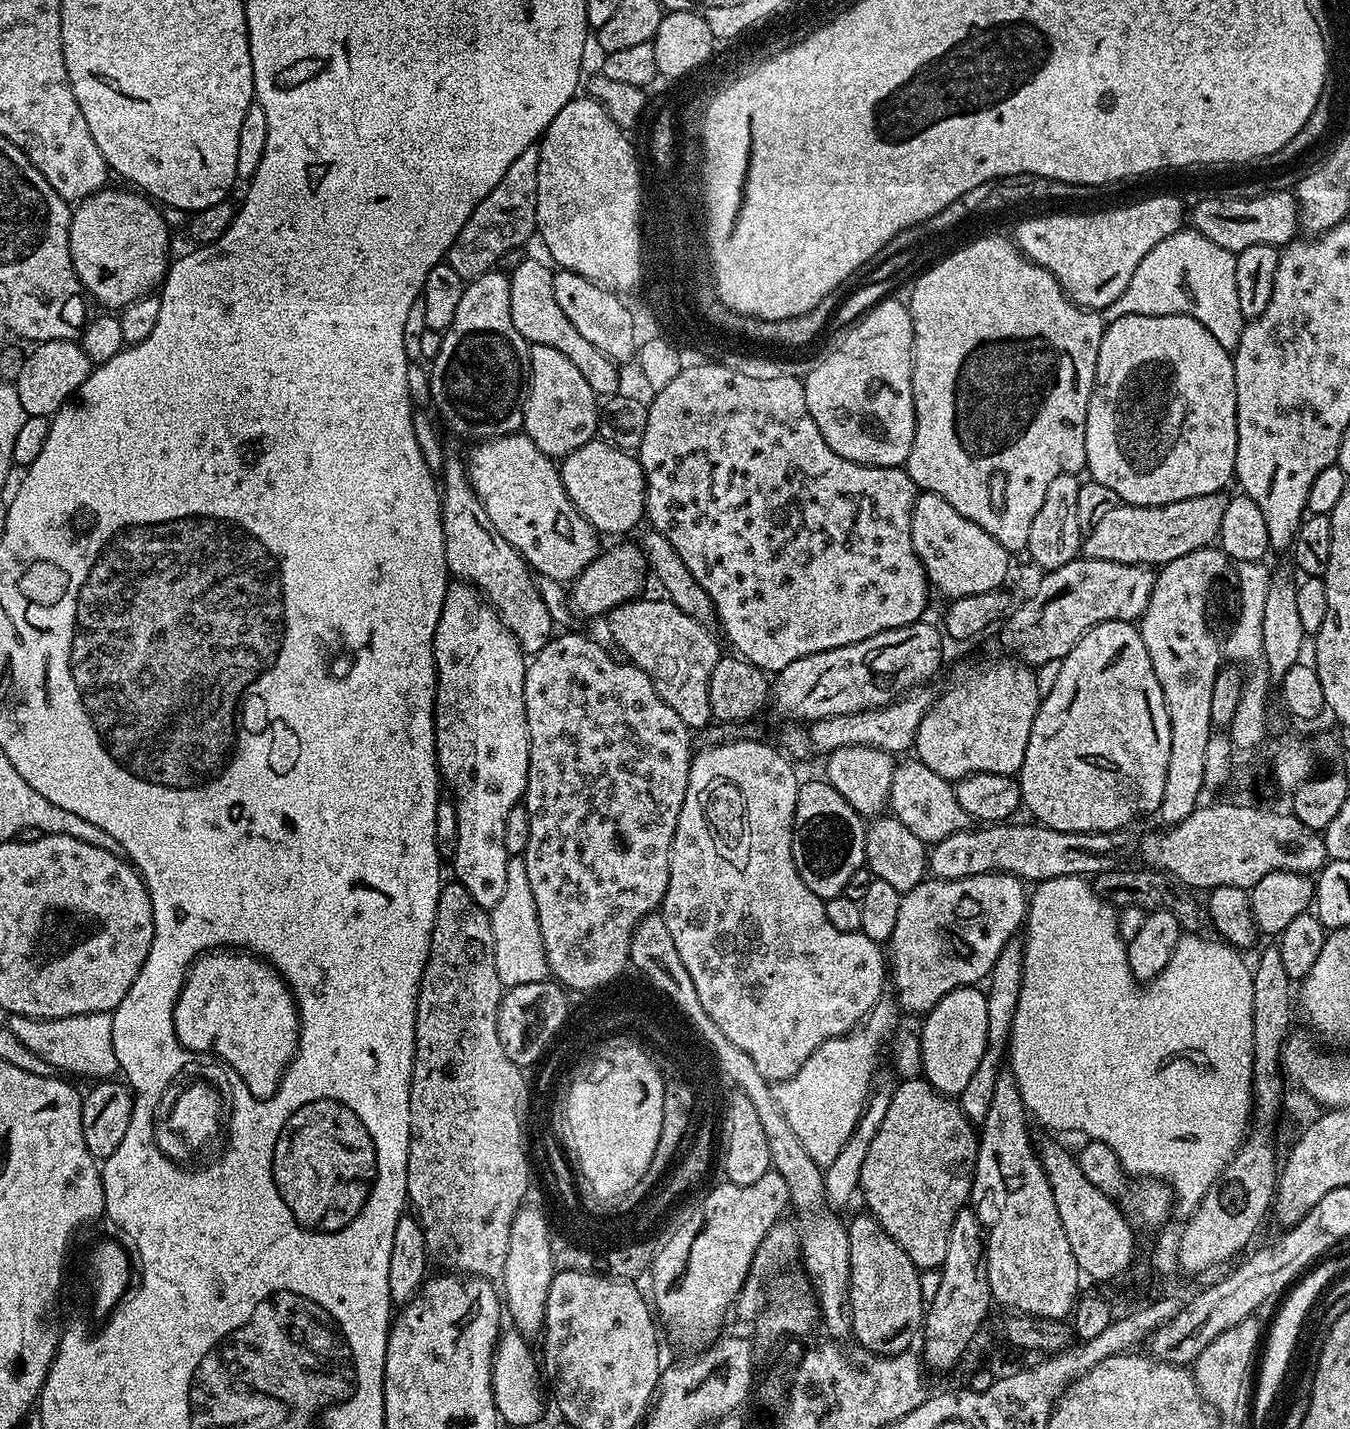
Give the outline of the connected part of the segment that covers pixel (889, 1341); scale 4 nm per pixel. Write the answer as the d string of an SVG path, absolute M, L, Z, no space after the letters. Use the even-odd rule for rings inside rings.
M871 1214L863 1215L854 1217L852 1221L848 1220L846 1224L850 1246L849 1300L850 1310L852 1311L852 1336L855 1343L866 1349L867 1352L877 1352L879 1356L896 1356L900 1352L909 1351L913 1347L912 1339L915 1336L917 1339L918 1333L921 1331L926 1315L926 1289L924 1282L920 1280L921 1269L916 1268L914 1262L910 1262L910 1254L906 1254L906 1250L902 1250L902 1246L898 1246L898 1242L894 1242L894 1238L890 1238L890 1234L886 1234L886 1230L877 1222L875 1216Z

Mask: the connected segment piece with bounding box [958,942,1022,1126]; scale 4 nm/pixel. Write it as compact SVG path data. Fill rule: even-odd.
M1010 942L1002 950L1002 954L994 962L990 975L987 977L986 995L986 1038L988 1045L982 1054L982 1062L978 1062L978 1070L970 1078L966 1090L962 1090L958 1097L958 1103L962 1114L974 1126L983 1124L987 1112L990 1111L990 1101L994 1098L994 1082L998 1082L998 1074L1002 1070L1006 1060L1006 1049L1012 1039L1012 1023L1016 1017L1018 1006L1018 994L1020 993L1020 978L1022 975L1022 948L1019 943Z

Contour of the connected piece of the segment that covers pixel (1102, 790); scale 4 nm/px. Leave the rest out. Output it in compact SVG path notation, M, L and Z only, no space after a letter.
M1111 620L1094 626L1077 642L1074 650L1070 650L1070 654L1059 661L1056 670L1052 689L1043 693L1040 709L1030 726L1030 742L1026 742L1026 754L1018 773L1020 798L1026 812L1028 808L1032 815L1029 817L1035 823L1043 824L1045 828L1063 832L1119 832L1132 826L1128 824L1134 823L1139 816L1148 816L1151 812L1153 815L1162 802L1162 790L1166 787L1166 766L1170 766L1170 718L1162 686L1158 686L1158 678L1154 674L1150 654L1146 654L1146 642L1142 642L1139 627L1127 620Z

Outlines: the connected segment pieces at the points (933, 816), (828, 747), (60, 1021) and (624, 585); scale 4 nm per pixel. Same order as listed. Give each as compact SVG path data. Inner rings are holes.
M911 758L903 764L897 763L892 775L892 795L890 797L890 812L897 820L910 830L925 845L936 844L950 834L960 832L969 827L970 817L962 806L958 806L956 789L946 778L934 774L930 766L926 766L918 758Z
M913 690L898 700L893 700L885 708L869 708L866 712L851 712L848 716L827 716L821 720L813 720L807 725L808 742L813 753L821 752L827 754L838 750L842 746L870 746L883 752L899 754L913 747L916 743L916 731L922 722L922 718L932 707L933 693L924 692L928 690Z
M109 1013L74 1014L53 1020L9 1015L7 1019L6 1026L17 1036L18 1041L38 1054L43 1061L56 1066L60 1074L67 1074L69 1077L93 1076L91 1079L96 1082L117 1075L118 1069L114 1058L114 1030Z
M616 542L613 548L608 548L599 553L594 562L590 562L590 566L586 566L586 570L582 570L582 574L578 574L575 580L570 584L570 607L577 617L580 616L600 616L617 608L619 604L627 604L629 600L635 600L641 595L640 592L644 588L644 579L649 579L650 567L648 559L644 556L644 550L639 543L620 544L624 542Z

